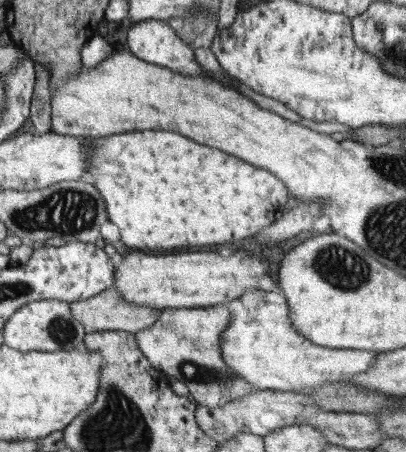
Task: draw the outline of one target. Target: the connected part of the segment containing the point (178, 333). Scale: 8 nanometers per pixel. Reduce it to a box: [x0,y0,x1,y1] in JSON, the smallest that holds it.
[134,305,255,407]

